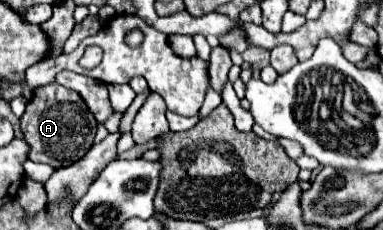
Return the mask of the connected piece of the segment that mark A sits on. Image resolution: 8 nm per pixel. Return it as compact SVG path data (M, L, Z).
M49 84L35 90L33 98L25 108L25 114L21 116L21 130L25 142L29 144L29 160L61 168L77 162L93 146L97 122L93 114L85 108L81 96L77 96L77 92L67 90L61 84Z

